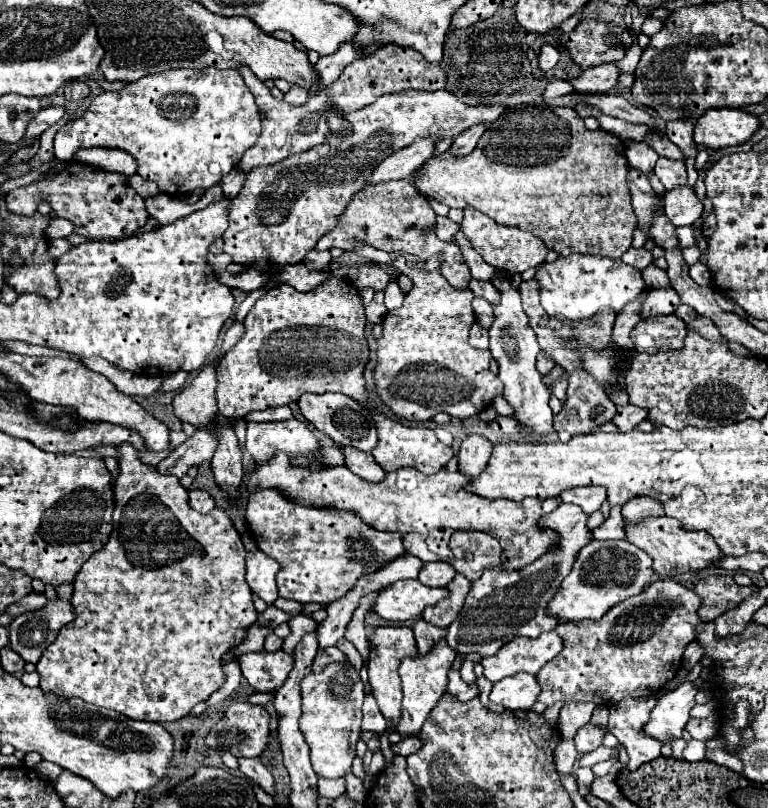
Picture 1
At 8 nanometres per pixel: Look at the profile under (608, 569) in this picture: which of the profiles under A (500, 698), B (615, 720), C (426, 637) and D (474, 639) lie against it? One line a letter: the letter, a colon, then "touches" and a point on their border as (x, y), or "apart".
A: apart
B: apart
C: apart
D: touches (562, 581)

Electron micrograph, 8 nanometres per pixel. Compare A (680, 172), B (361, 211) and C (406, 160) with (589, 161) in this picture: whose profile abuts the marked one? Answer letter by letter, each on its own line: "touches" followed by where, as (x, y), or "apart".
A: apart
B: touches (417, 190)
C: touches (425, 162)

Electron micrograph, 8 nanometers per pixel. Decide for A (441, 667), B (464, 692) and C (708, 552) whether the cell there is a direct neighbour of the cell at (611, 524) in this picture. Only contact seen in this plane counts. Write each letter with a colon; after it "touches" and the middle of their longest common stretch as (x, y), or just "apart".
A: apart
B: apart
C: touches (624, 529)

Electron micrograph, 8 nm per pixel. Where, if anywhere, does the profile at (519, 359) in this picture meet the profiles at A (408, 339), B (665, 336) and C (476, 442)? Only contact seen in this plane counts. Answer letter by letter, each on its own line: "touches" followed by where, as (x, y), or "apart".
A: touches (501, 383)
B: apart
C: apart

